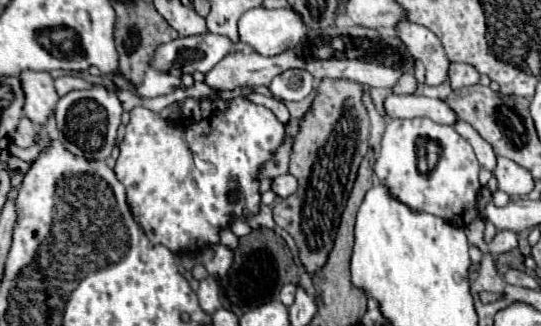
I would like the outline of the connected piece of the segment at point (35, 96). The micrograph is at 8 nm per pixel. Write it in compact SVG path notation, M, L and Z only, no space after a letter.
M21 71L19 81L25 93L25 115L35 125L45 125L49 113L59 101L53 87L53 77L47 71Z

